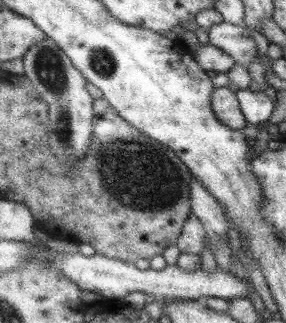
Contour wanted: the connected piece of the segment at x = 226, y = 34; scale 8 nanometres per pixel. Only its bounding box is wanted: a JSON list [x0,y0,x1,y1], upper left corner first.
[208,21,257,69]

